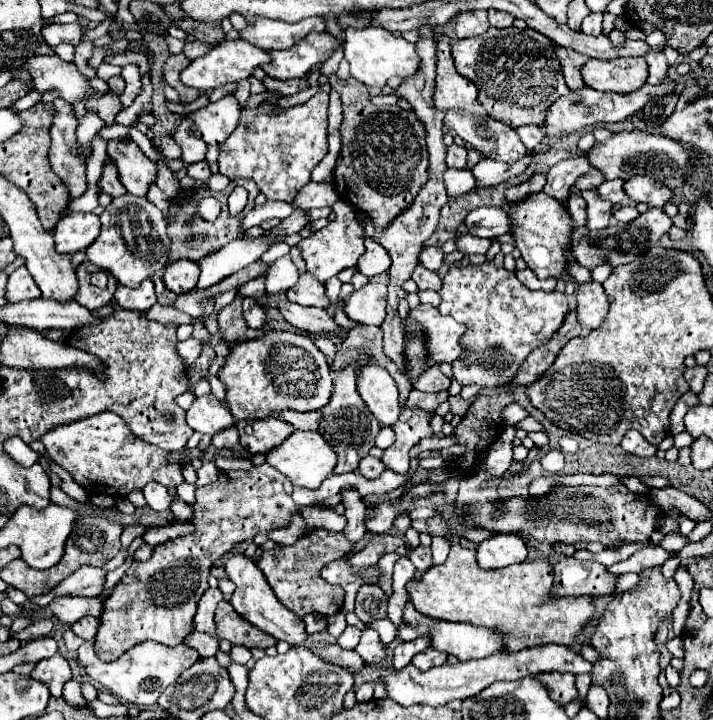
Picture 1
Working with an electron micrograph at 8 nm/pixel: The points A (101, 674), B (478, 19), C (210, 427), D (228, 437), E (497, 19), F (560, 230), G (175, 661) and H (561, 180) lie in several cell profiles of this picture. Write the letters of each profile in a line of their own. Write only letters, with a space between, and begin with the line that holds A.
A G
B
C
D
E
F
H

